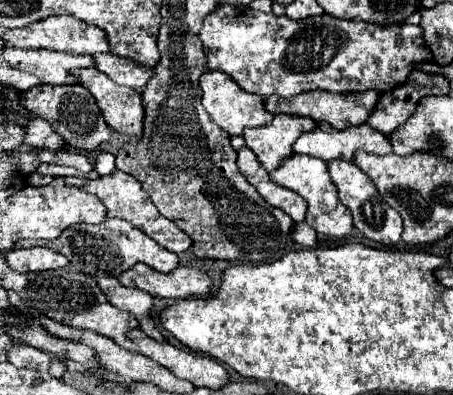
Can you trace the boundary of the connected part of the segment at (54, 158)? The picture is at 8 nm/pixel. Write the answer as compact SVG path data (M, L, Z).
M60 150L60 152L40 152L40 162L54 162L54 164L64 164L64 166L72 166L84 174L88 174L92 170L92 162L88 160L86 154L76 152L76 150Z

